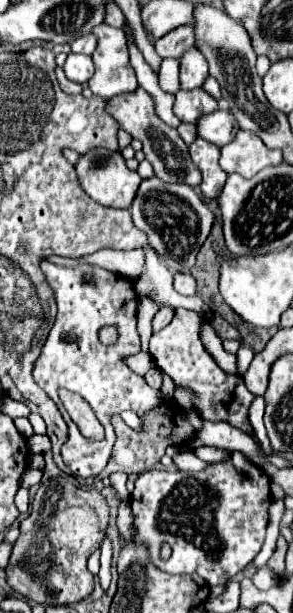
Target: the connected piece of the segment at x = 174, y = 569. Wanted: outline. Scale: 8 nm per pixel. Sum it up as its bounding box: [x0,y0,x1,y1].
[132,451,270,587]

